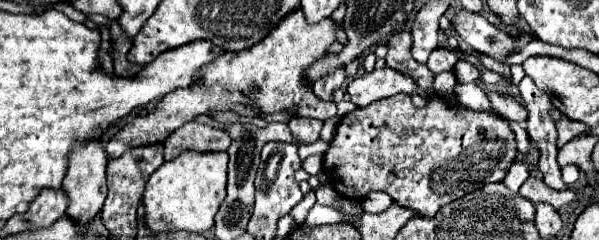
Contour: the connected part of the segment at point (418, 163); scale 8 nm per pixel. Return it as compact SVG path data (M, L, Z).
M409 94L383 98L365 108L355 108L343 116L333 142L325 154L323 170L329 184L349 200L363 200L369 192L387 192L395 204L413 210L419 216L435 216L437 210L465 194L491 182L503 182L517 156L515 134L505 118L489 112L475 112L459 102L447 102L445 96L431 94L423 108L413 106Z

